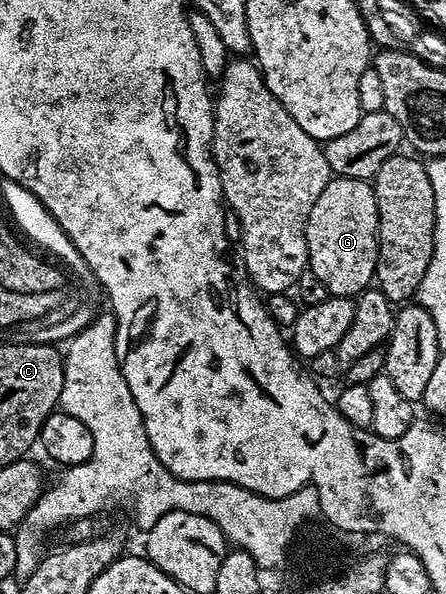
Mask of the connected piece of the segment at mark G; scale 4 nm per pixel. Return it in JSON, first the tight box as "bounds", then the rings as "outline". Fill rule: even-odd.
{"bounds":[306,177,378,298],"outline":[[[331,177],[330,183],[320,192],[312,212],[308,212],[306,225],[308,268],[324,284],[327,295],[335,298],[354,298],[374,282],[378,259],[378,209],[373,185],[365,178]]]}

